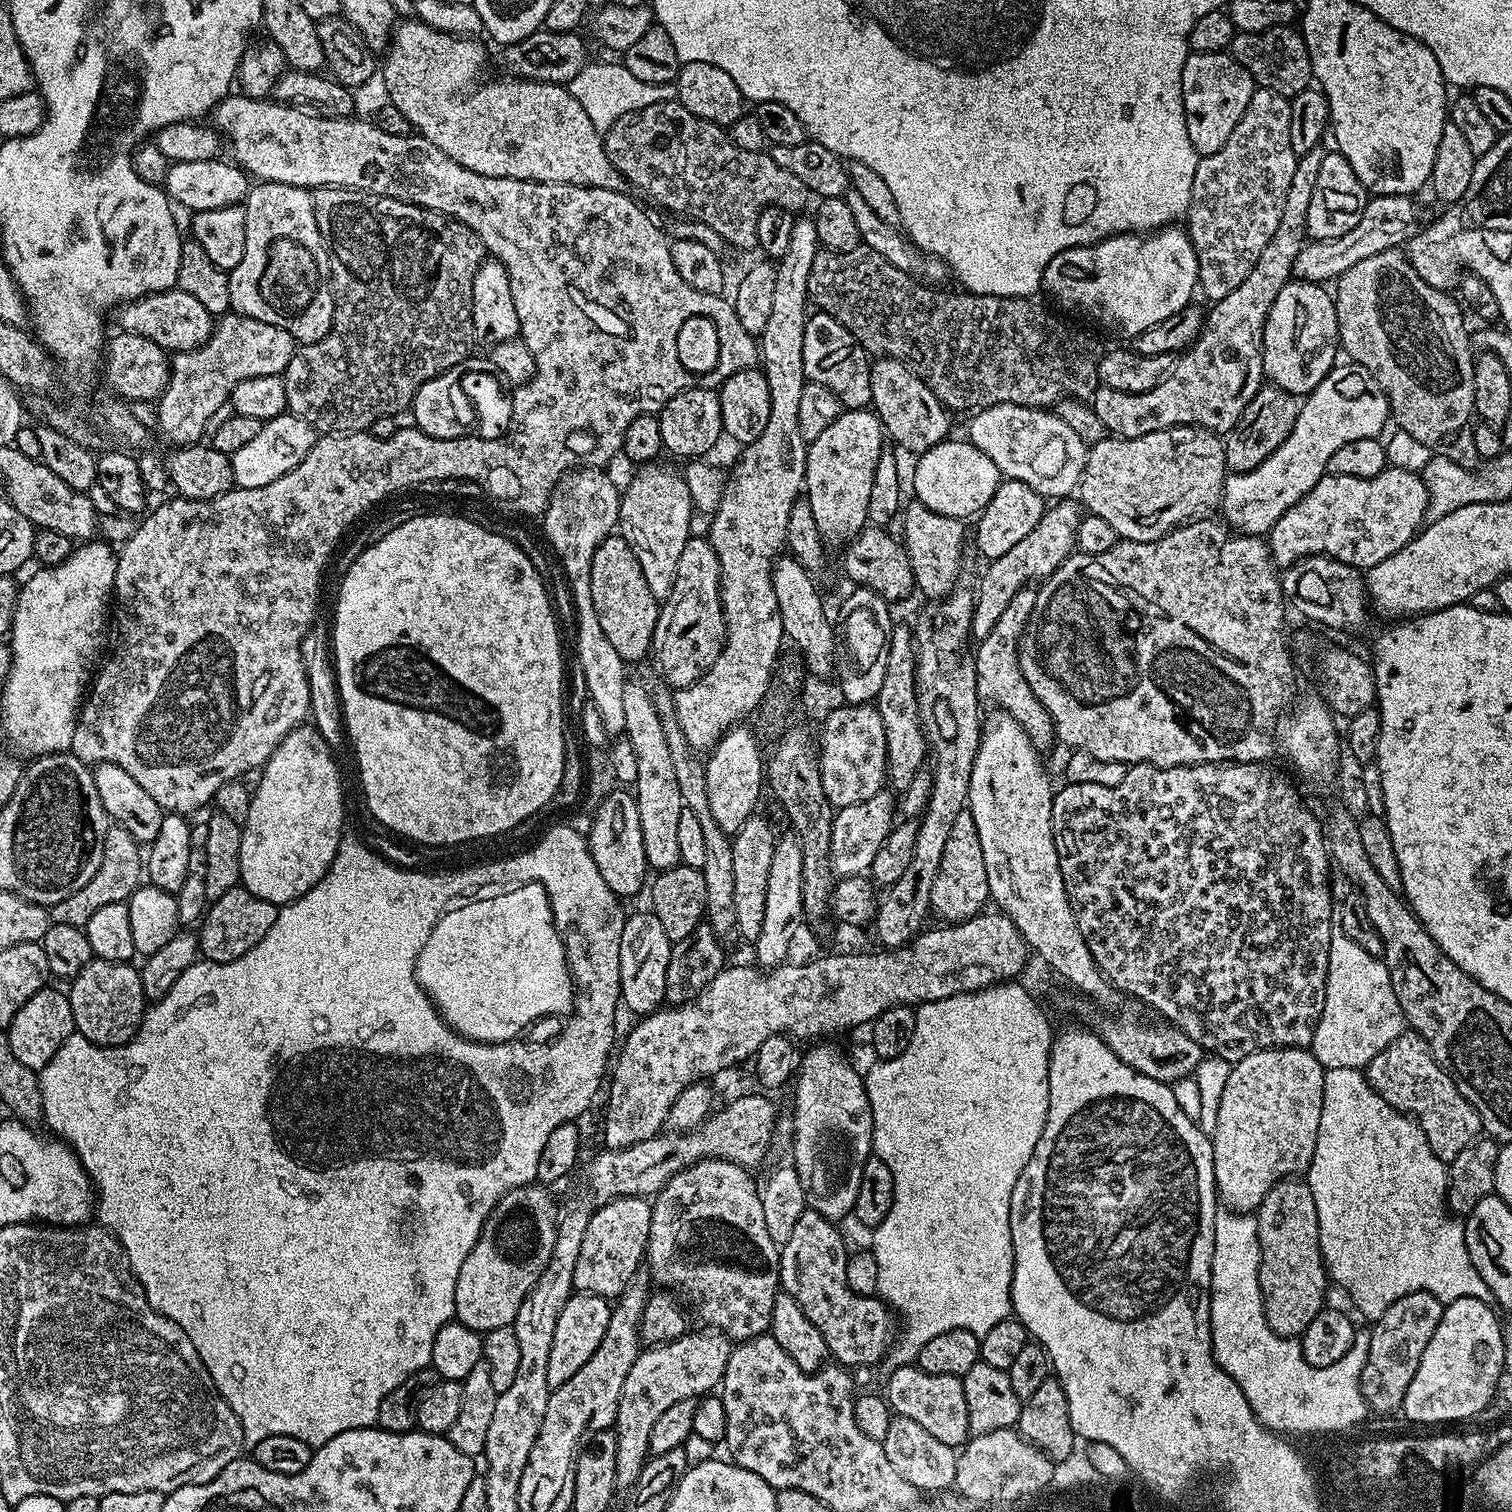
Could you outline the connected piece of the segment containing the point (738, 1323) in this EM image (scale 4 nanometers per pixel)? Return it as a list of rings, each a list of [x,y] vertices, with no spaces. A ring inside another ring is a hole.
[[[700,1160],[668,1179],[664,1189],[651,1201],[646,1253],[646,1272],[651,1283],[679,1294],[689,1305],[692,1303],[697,1314],[708,1323],[705,1325],[723,1332],[733,1342],[753,1340],[769,1331],[774,1298],[781,1291],[780,1248],[766,1231],[758,1184],[752,1181],[752,1175],[741,1164]]]

